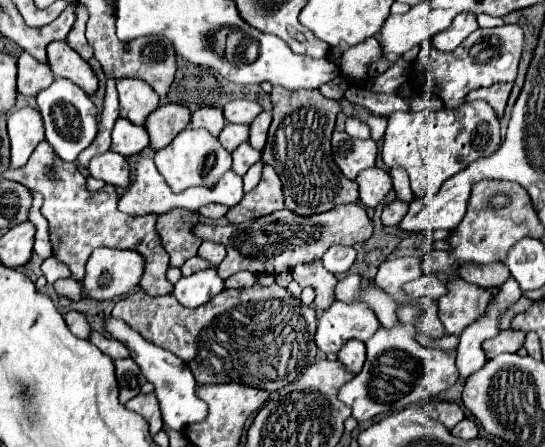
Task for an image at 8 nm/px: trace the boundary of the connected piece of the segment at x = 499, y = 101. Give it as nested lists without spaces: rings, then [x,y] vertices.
[[[499,82],[499,84],[487,86],[487,88],[477,88],[477,90],[471,90],[467,94],[467,102],[473,102],[473,100],[481,98],[481,100],[491,104],[491,108],[497,112],[497,116],[503,116],[503,110],[507,106],[507,98],[509,98],[511,88],[513,88],[511,82]]]

